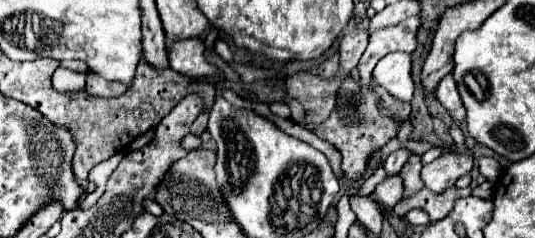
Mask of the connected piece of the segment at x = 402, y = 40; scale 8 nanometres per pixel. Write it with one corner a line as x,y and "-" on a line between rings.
411,16
407,20
403,20
397,26
391,28
383,28
377,30
371,38
369,38
369,46
365,50
365,54
361,56
357,70
361,76
361,84
365,84
365,88
369,88
373,92
371,86
371,72
375,68
375,64
389,52
413,52
417,46
417,28
419,28
421,20
419,16

